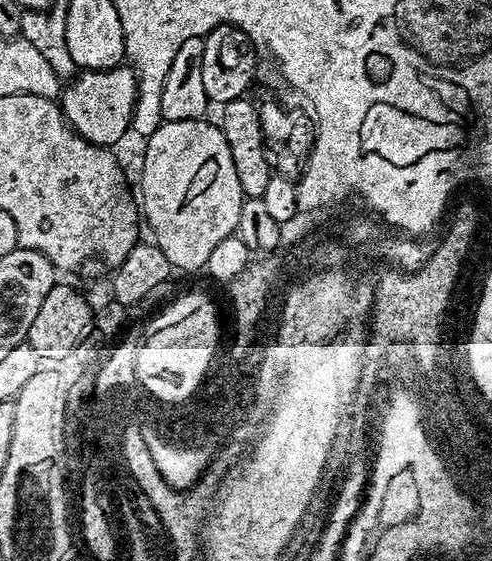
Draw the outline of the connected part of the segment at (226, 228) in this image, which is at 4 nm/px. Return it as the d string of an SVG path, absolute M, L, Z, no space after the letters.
M207 119L199 120L164 120L158 126L158 130L154 130L152 136L147 137L144 148L144 169L140 172L140 196L142 201L142 216L152 227L151 239L162 250L162 254L166 254L166 258L172 263L173 269L184 272L201 271L205 267L210 254L214 248L218 246L223 239L233 235L238 229L238 214L242 210L246 199L242 186L238 182L238 170L234 170L234 158L230 158L230 146L226 146L226 138L221 134L219 127L215 123L207 124Z

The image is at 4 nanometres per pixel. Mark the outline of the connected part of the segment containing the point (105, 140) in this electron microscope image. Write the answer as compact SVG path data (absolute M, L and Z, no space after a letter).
M119 66L100 71L81 71L58 96L60 111L68 127L92 144L116 146L124 135L129 135L136 105L136 73L131 67Z

